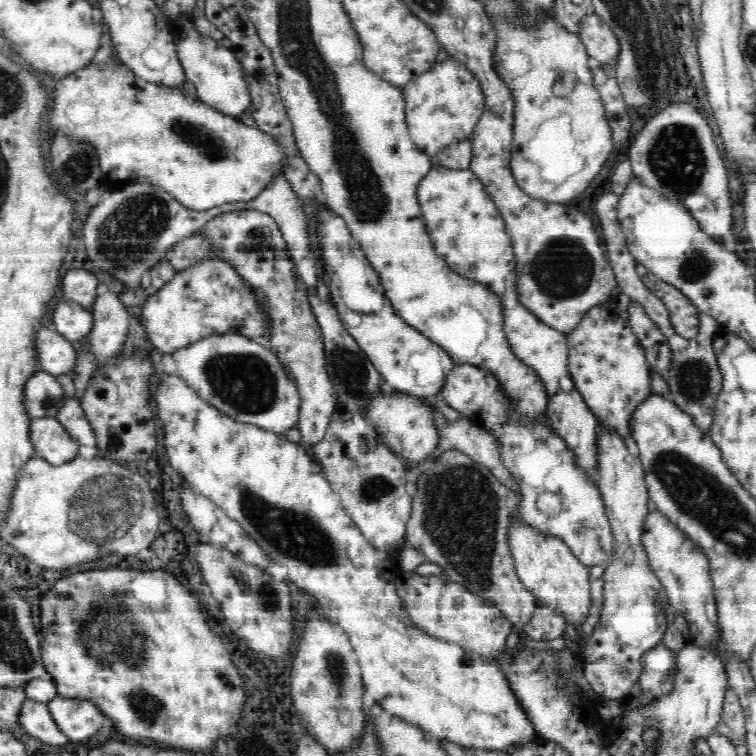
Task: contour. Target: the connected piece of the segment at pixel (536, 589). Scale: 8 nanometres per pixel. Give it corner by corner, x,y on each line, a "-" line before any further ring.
520,506
514,510
506,526
506,542
519,580
537,596
538,602
560,609
573,625
580,625
590,607
589,567
582,564
562,537
542,532
537,525
530,524

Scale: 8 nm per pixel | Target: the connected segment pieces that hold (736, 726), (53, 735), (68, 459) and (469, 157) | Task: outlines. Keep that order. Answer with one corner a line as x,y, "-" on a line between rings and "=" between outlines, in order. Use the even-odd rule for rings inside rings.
731,688
726,691
721,721
718,726
708,730
707,734
702,734
706,740
711,735
726,737
734,743
734,746
744,746
746,744
745,716
738,697
=
28,698
23,700
20,704
20,710
18,710
18,716
16,716
16,725
18,725
20,733
24,733
30,738
36,738
44,744
62,747
62,744
70,742
54,726
54,721
46,710
46,703
43,702
=
41,418
31,421
27,429
34,456
46,464
58,467
78,460
80,445
70,438
66,429
55,418
=
473,135
465,137
464,140
454,141
434,152
430,158
434,167
447,169
468,169
473,162

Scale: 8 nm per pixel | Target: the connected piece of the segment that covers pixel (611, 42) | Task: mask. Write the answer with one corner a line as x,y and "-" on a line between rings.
588,14
583,22
579,39
586,45
592,62
616,64
621,55
621,44
617,36
604,24
600,17

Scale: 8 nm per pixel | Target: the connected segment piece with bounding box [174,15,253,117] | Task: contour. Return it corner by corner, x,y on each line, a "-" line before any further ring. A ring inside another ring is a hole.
184,15
178,20
177,25
180,34
176,36
176,44
174,46
176,47
178,62
182,65
182,70
184,71
184,78
193,95
212,108
233,117
239,117
244,110
251,108
253,99
252,92
249,91
249,79
245,76
241,60
234,54
234,51
224,47
221,42
214,42
210,37
206,38
200,35
192,27
192,20
186,19

